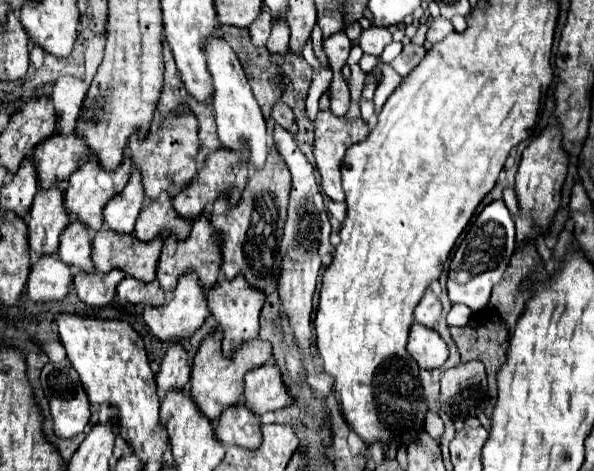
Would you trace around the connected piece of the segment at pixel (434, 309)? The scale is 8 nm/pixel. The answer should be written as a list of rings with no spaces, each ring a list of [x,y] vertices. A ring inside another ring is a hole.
[[[431,290],[425,292],[421,298],[419,306],[415,308],[415,322],[427,326],[427,328],[437,328],[437,322],[441,318],[441,302],[433,296]]]

